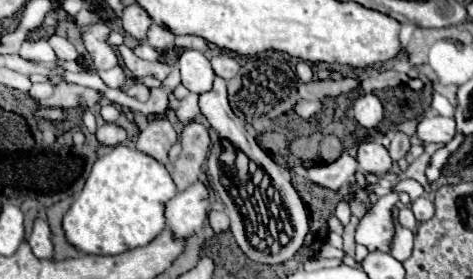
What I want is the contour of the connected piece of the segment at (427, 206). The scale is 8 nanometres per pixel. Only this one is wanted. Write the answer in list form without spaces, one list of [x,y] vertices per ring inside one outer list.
[[[419,197],[419,199],[415,199],[415,201],[411,203],[411,209],[413,209],[415,219],[417,219],[419,223],[423,223],[423,221],[431,219],[431,217],[433,217],[433,213],[435,213],[433,203],[431,203],[427,197]]]

